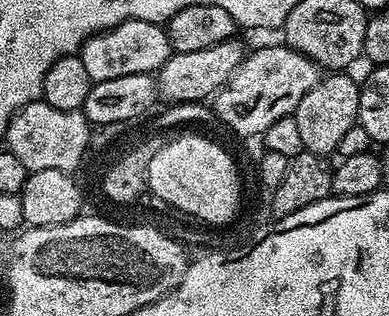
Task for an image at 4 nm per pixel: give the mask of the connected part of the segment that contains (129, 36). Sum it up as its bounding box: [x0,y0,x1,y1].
[78,18,173,83]

